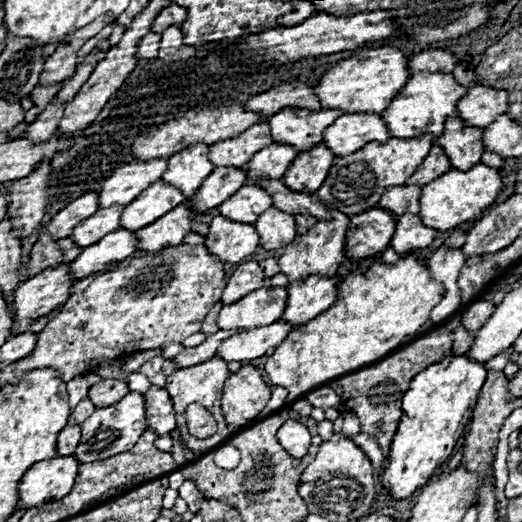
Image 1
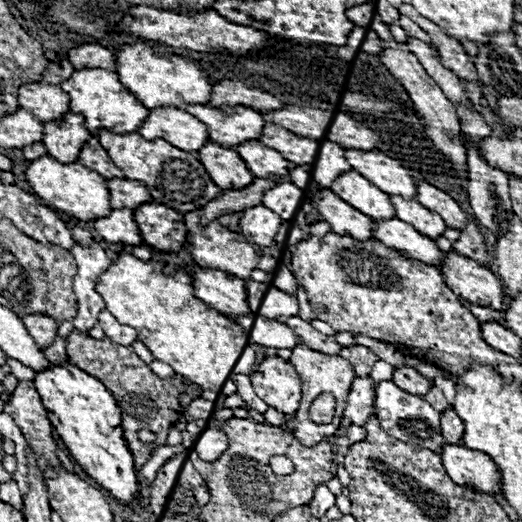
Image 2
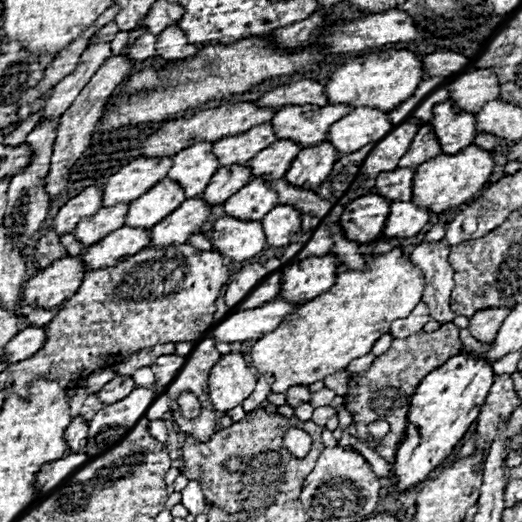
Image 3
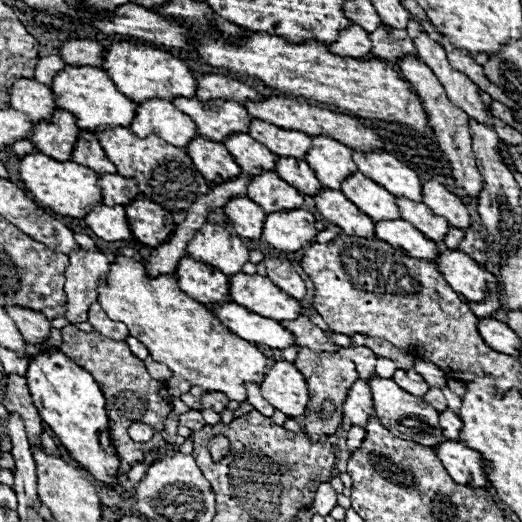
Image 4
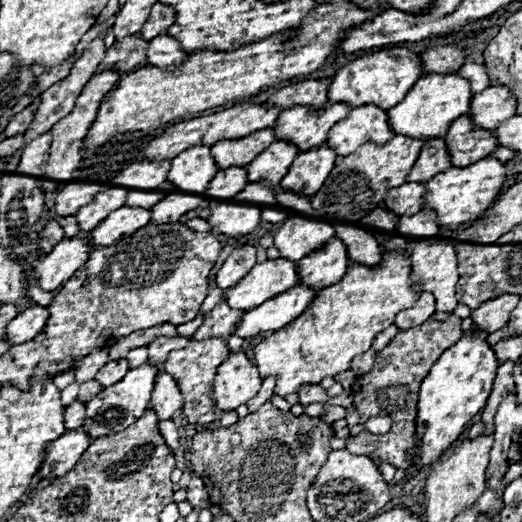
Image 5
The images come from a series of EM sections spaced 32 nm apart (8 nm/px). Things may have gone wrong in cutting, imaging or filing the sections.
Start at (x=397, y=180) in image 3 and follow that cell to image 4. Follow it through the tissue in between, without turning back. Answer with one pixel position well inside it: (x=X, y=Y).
(x=118, y=191)

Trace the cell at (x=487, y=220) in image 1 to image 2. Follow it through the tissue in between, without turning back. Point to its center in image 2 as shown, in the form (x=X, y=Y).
(x=37, y=221)

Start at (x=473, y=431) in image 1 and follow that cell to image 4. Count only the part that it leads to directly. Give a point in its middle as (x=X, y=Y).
(x=17, y=399)

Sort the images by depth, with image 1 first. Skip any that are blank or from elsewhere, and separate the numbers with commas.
1, 2, 3, 4, 5

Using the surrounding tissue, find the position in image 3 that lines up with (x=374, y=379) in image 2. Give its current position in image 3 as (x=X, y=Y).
(x=149, y=388)

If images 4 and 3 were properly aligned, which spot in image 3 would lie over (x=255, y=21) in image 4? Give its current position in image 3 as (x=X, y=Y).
(x=268, y=23)

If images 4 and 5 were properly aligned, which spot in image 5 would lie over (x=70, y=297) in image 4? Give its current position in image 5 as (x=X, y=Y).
(x=452, y=287)

